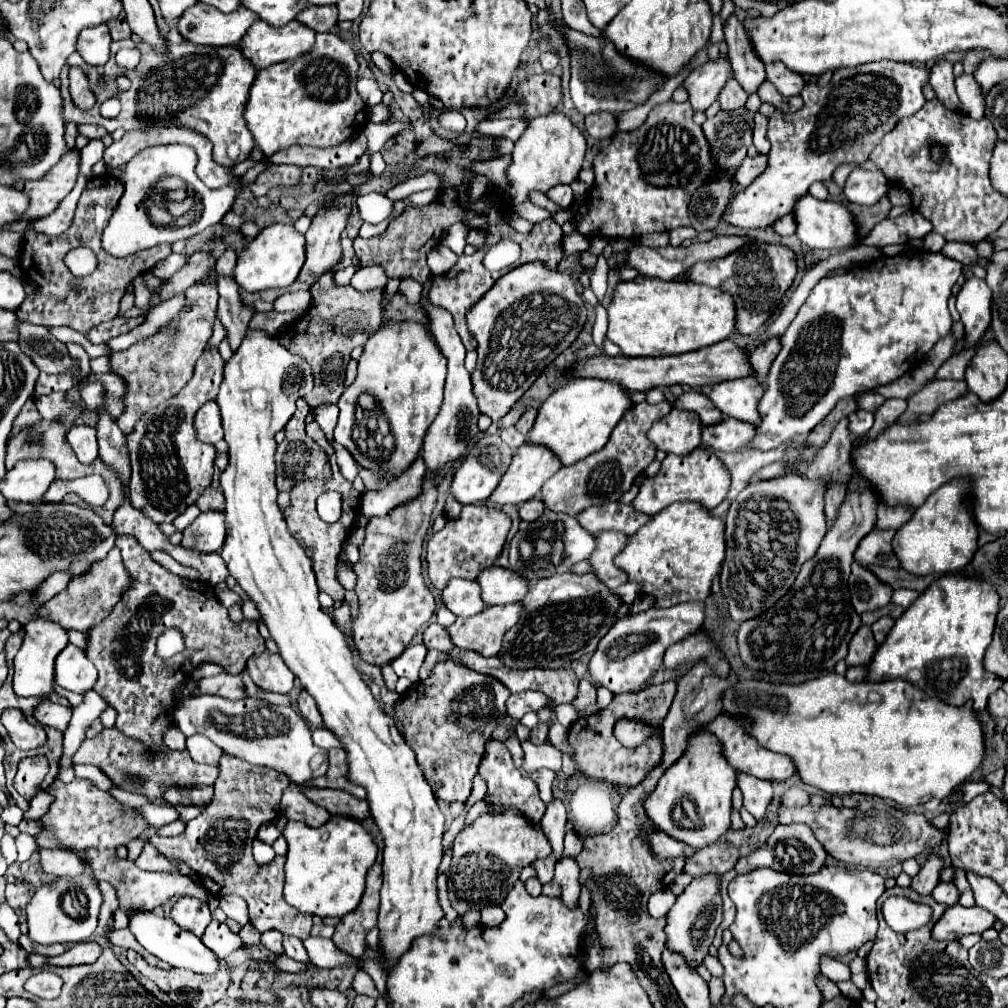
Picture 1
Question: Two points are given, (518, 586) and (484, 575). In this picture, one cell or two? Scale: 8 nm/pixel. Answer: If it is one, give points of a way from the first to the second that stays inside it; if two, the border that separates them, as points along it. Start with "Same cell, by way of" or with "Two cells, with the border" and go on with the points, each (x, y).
Same cell, by way of (516, 587)

